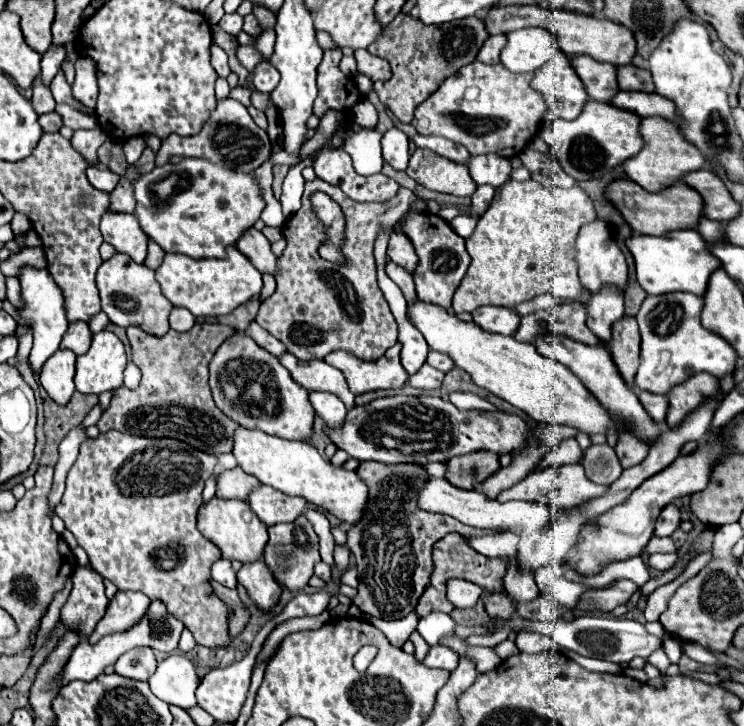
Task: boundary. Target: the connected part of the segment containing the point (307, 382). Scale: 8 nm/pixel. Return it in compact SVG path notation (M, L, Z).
M284 354L280 358L282 366L292 374L292 378L308 388L308 390L326 390L326 392L332 392L336 394L344 404L346 408L352 408L354 406L354 394L350 392L344 376L340 370L332 368L330 364L326 364L324 360L310 360L310 362L300 362L296 360L292 354Z

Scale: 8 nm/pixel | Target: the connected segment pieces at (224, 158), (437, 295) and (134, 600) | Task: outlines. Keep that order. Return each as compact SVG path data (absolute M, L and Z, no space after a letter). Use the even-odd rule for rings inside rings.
M230 98L218 100L216 110L212 112L210 120L204 124L202 132L192 138L180 138L180 136L168 136L162 142L162 148L156 156L156 166L162 166L170 160L170 156L200 156L212 162L224 162L230 168L236 168L238 172L250 172L256 170L264 160L270 158L270 138L266 130L258 128L254 120L250 118L248 110Z
M412 214L412 244L420 258L418 268L414 272L418 300L424 300L426 304L440 304L442 308L450 308L452 296L460 286L470 264L470 256L464 248L464 238L460 238L440 216Z
M118 590L114 600L108 606L104 618L98 622L96 630L88 638L90 644L96 644L104 636L114 634L114 632L122 632L122 630L130 628L132 624L136 624L146 614L148 602L150 602L150 598L144 596L142 592L122 592L122 590Z

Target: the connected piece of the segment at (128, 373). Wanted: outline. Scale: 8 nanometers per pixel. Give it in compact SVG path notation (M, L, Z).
M128 362L126 370L124 370L124 386L128 386L128 388L136 388L138 382L140 382L140 370L138 370L132 362Z

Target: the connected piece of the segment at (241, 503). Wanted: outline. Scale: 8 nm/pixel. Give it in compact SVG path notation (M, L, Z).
M214 496L198 510L198 530L222 550L224 558L238 560L242 564L260 560L268 542L266 524L252 512L252 508L248 508L246 500L226 500Z

